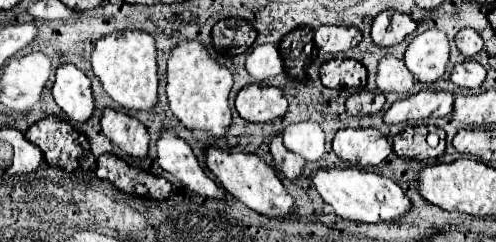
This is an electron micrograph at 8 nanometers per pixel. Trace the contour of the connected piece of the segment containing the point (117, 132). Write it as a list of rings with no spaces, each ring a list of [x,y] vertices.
[[[107,107],[101,115],[101,131],[131,157],[137,159],[147,157],[149,133],[139,119]]]

